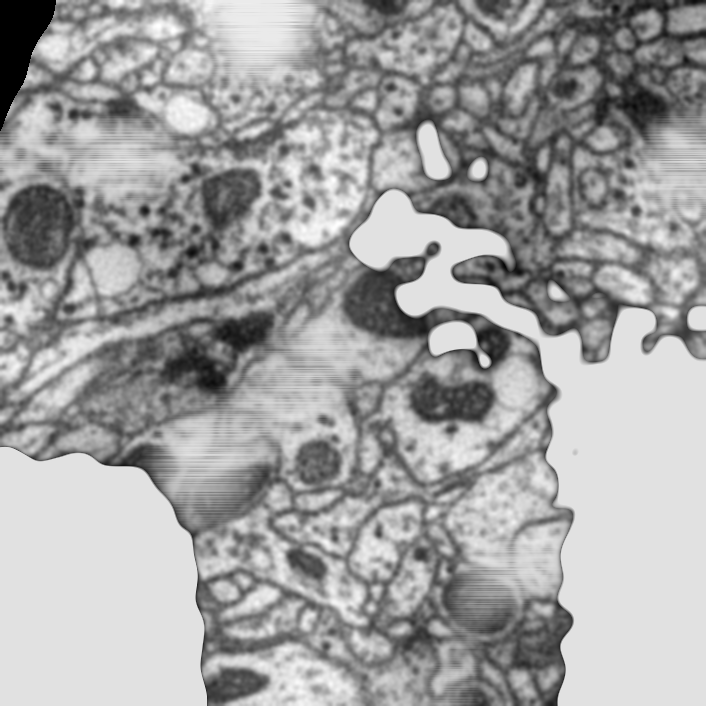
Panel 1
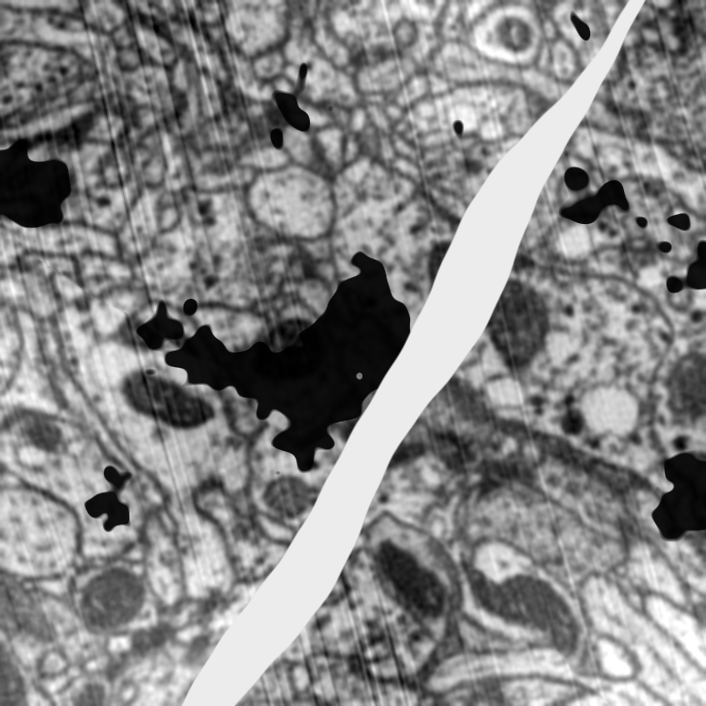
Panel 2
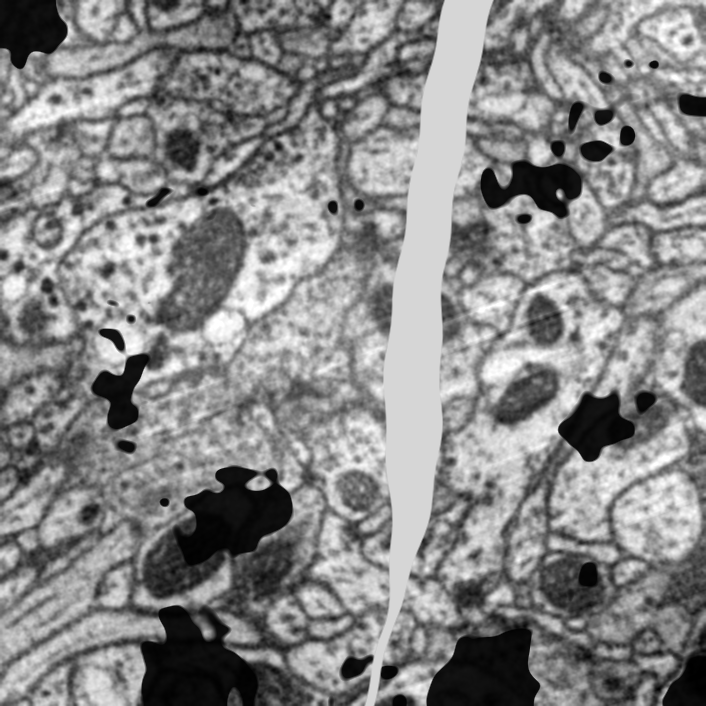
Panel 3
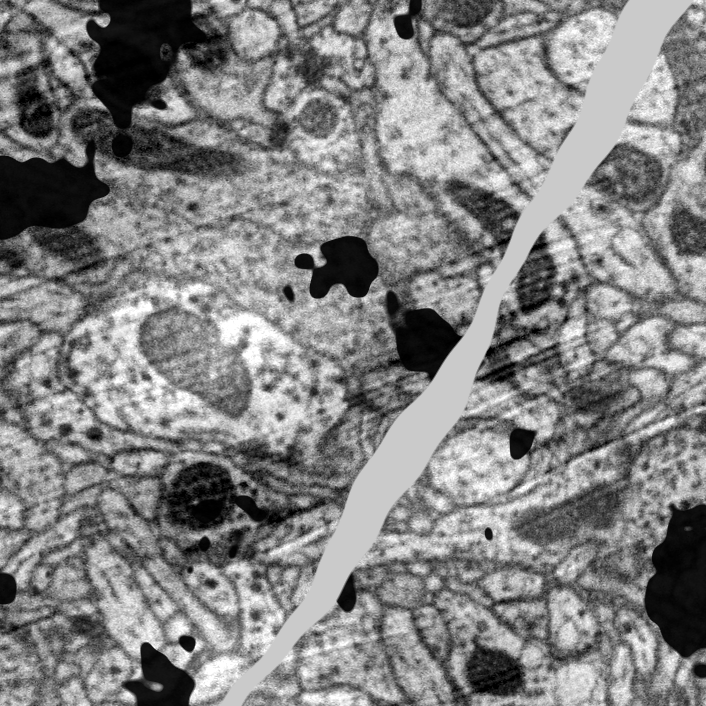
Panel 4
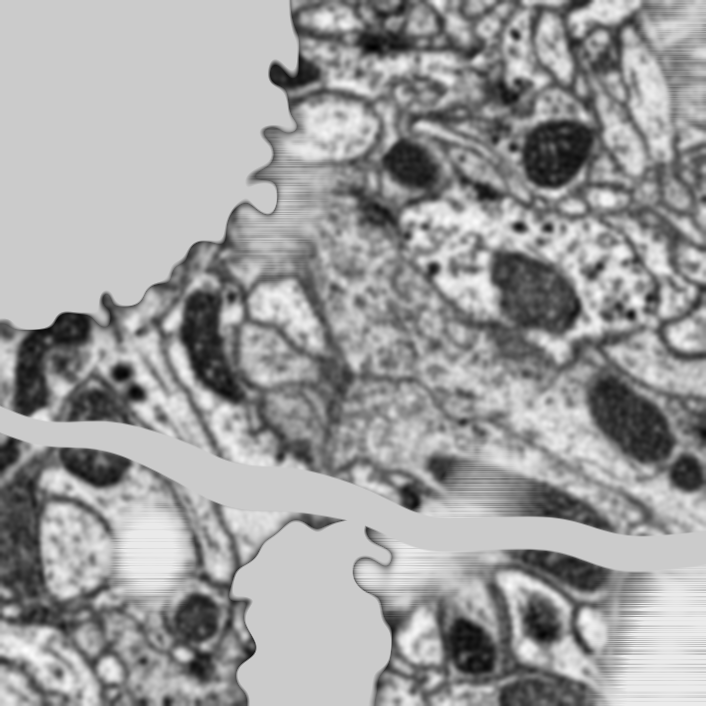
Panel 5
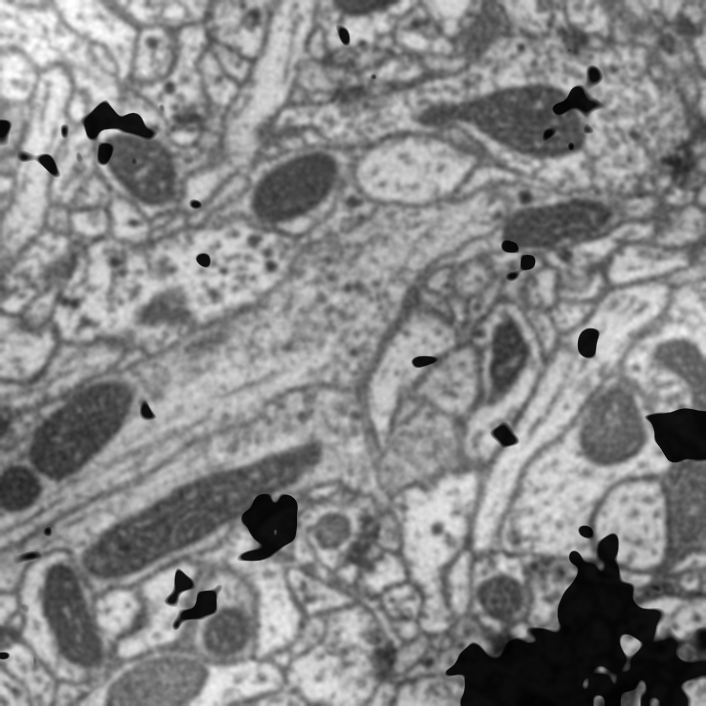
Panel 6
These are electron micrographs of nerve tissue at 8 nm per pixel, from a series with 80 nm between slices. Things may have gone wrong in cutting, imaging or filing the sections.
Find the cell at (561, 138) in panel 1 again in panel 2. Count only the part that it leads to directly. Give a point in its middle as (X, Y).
(140, 228)

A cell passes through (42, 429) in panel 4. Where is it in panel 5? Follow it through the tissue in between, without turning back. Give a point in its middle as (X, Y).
(674, 296)

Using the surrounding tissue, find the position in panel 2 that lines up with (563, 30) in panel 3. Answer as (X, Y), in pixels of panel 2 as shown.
(159, 65)

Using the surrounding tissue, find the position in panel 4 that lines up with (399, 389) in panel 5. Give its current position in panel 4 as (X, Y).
(313, 241)

